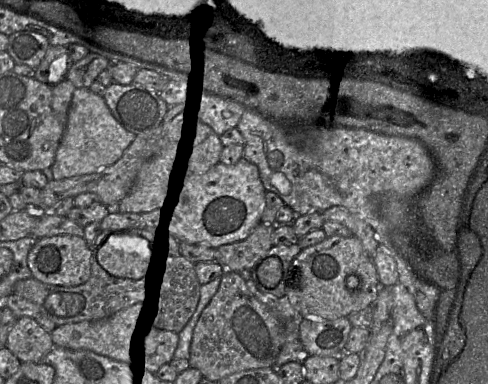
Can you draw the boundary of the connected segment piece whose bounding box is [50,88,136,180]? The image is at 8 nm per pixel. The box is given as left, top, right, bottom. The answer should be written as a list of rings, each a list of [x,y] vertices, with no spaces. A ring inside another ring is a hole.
[[[77,88],[73,93],[65,132],[50,167],[55,180],[101,171],[115,163],[133,142],[135,136],[113,116],[104,98],[89,88]]]

